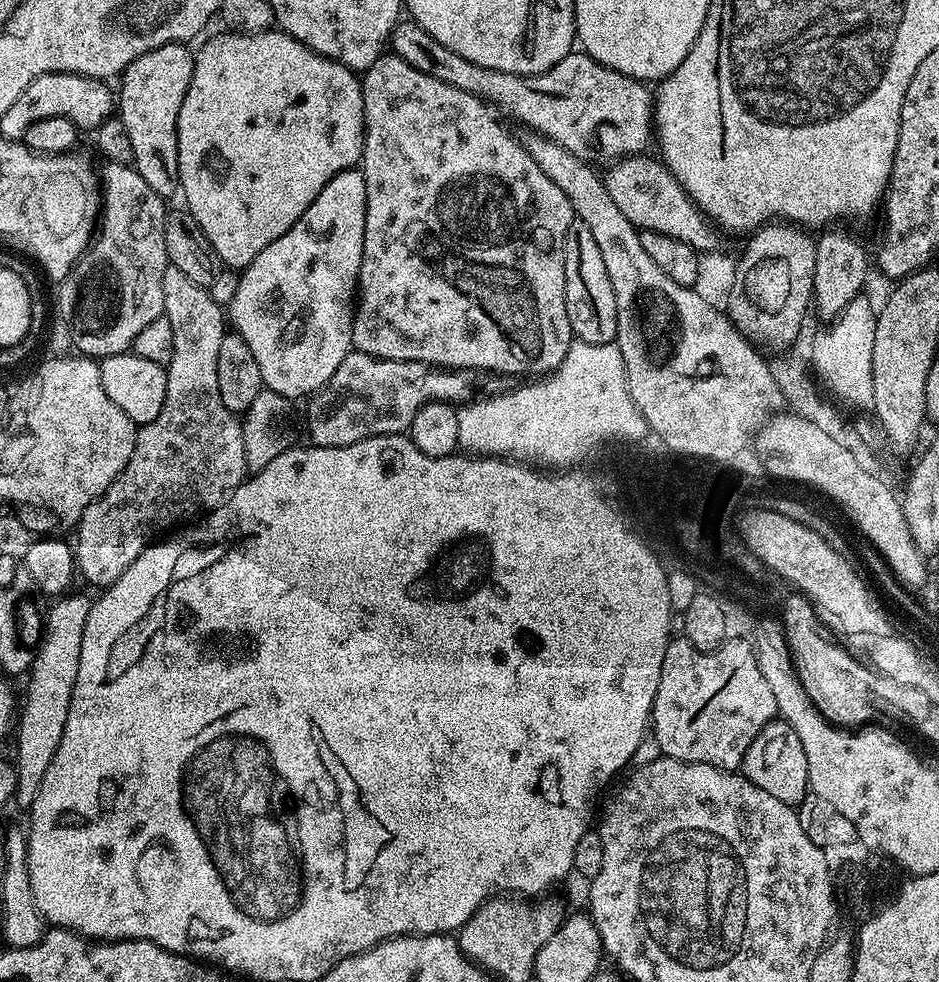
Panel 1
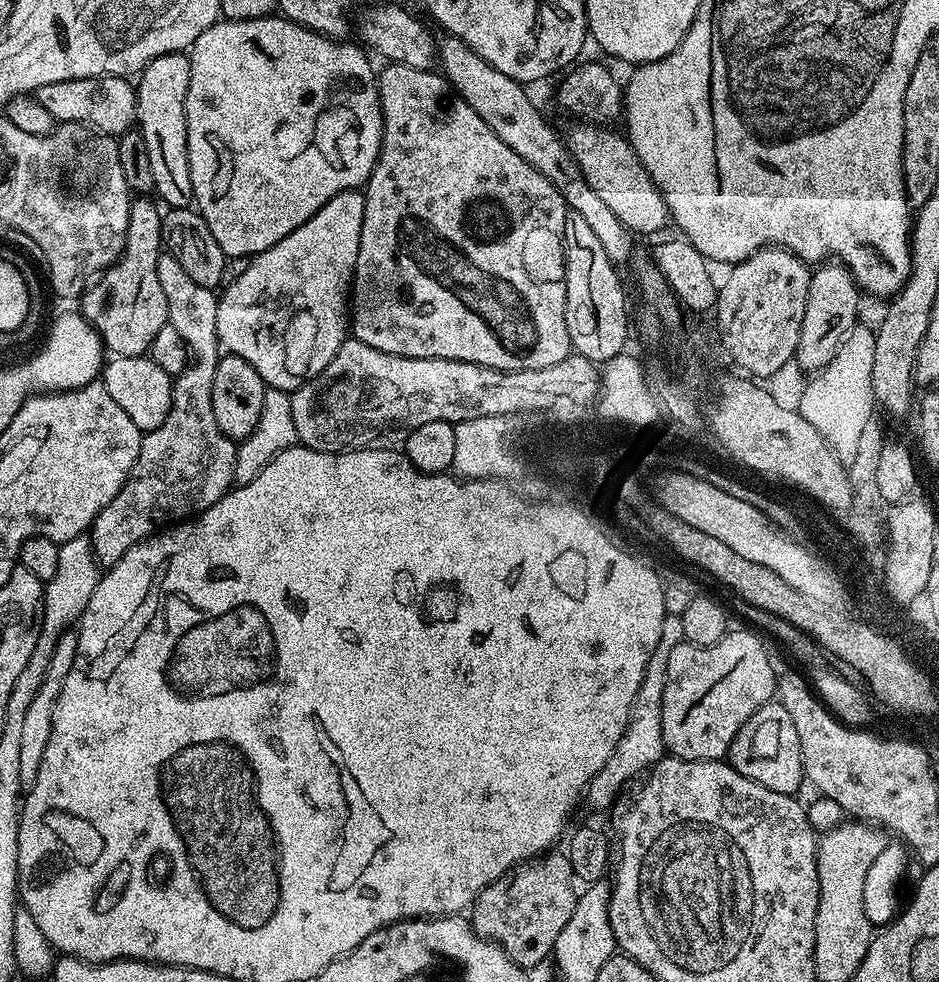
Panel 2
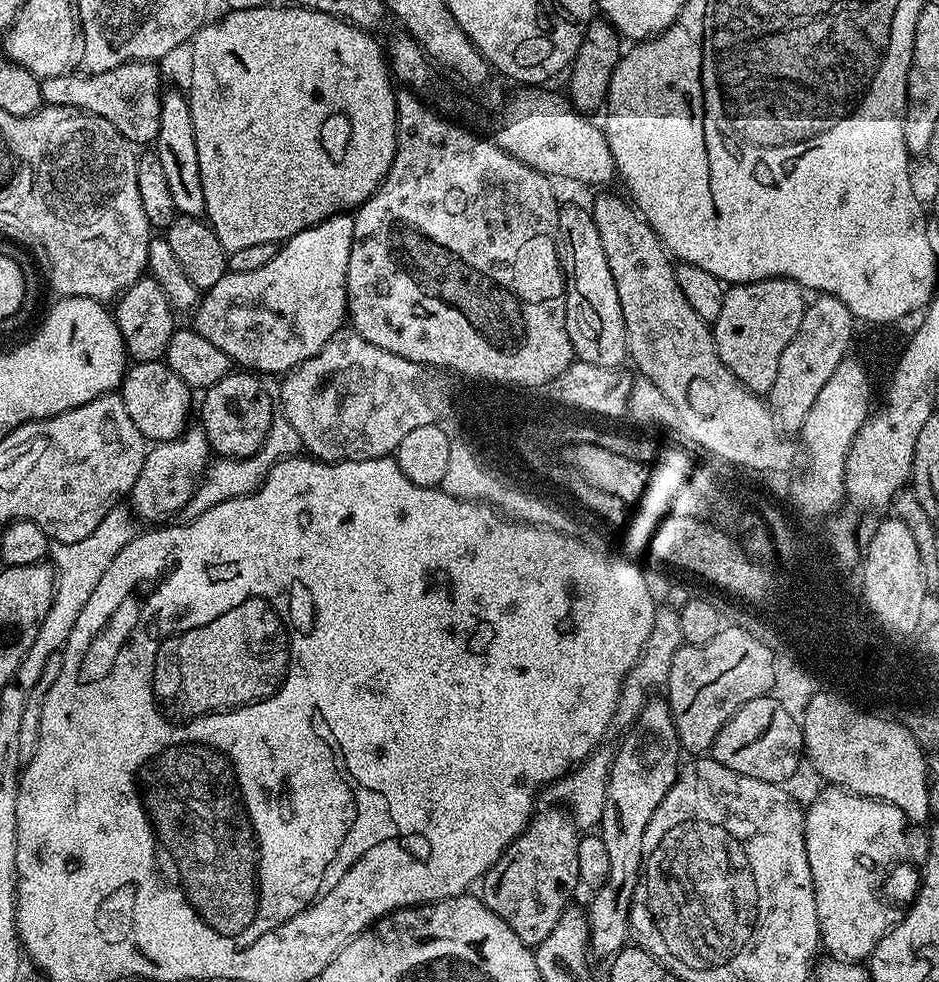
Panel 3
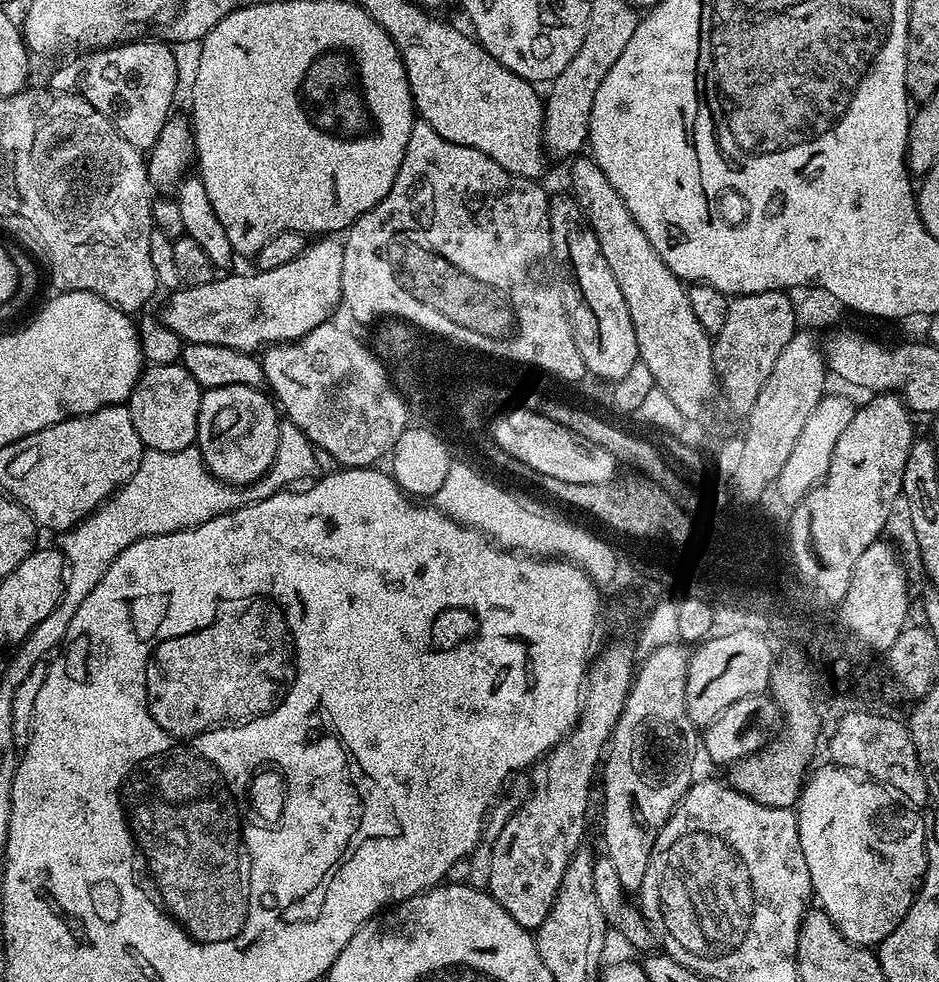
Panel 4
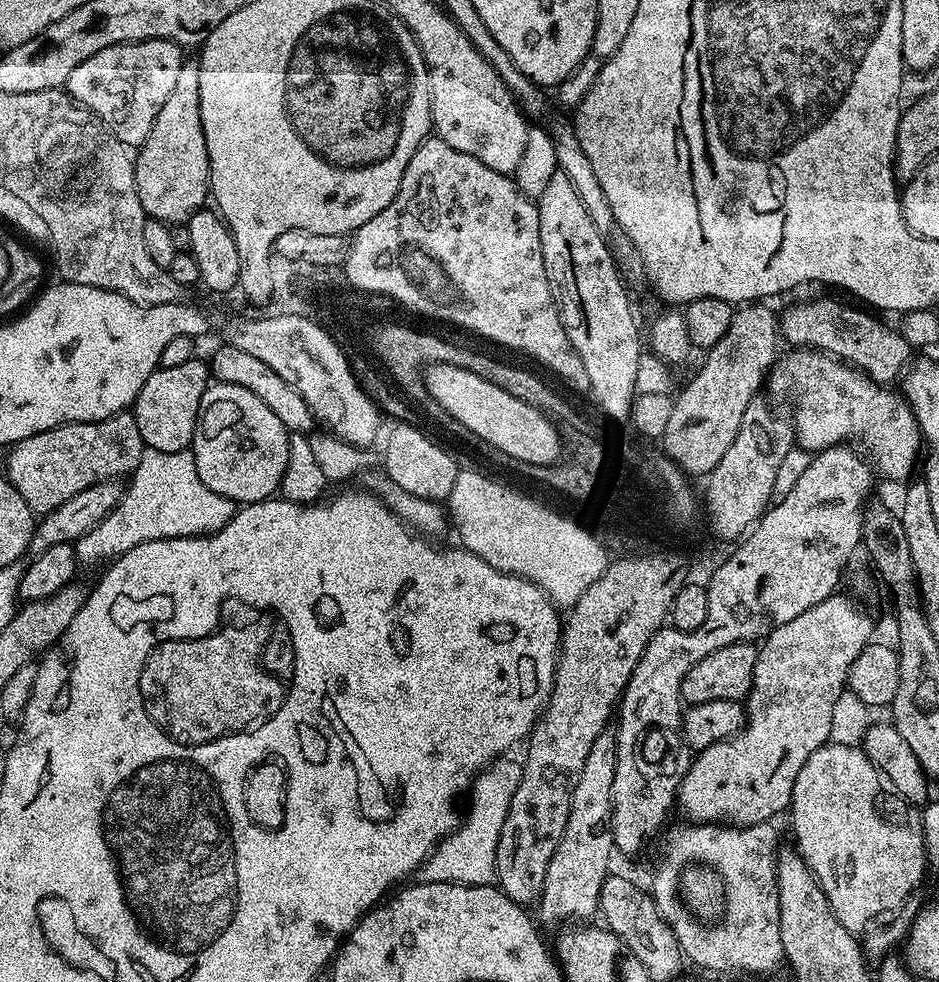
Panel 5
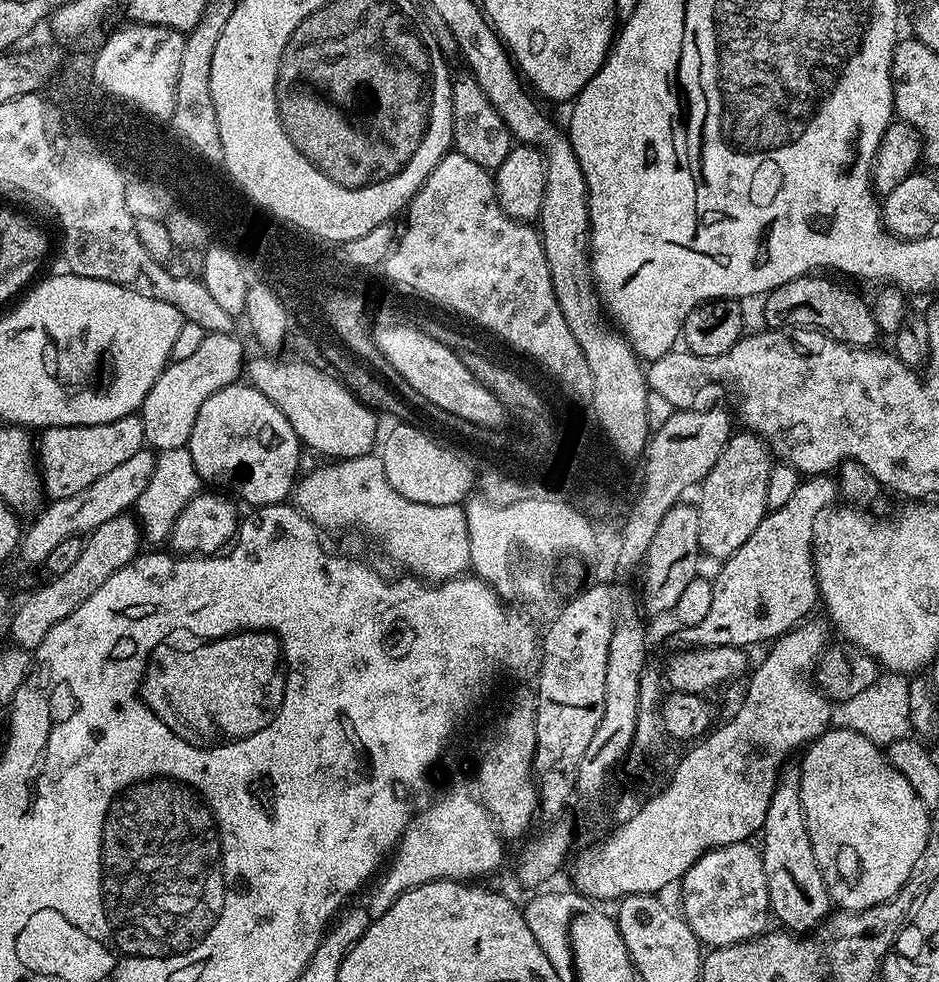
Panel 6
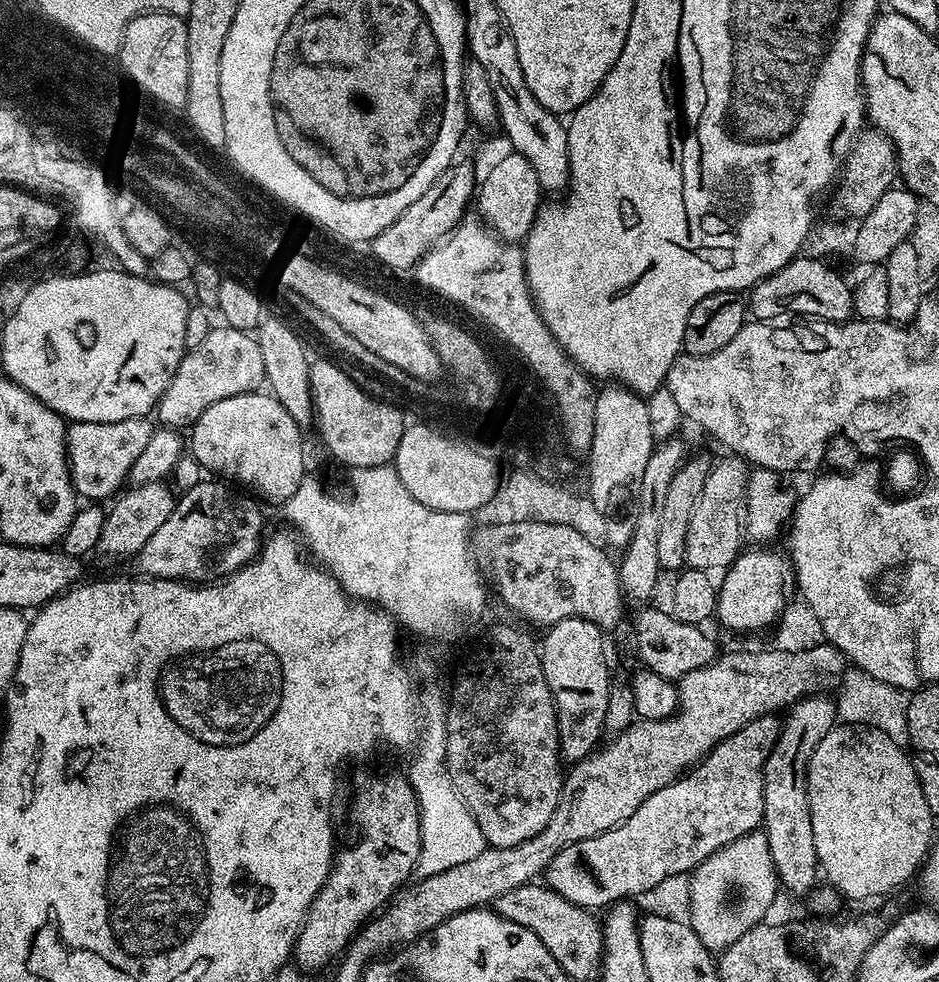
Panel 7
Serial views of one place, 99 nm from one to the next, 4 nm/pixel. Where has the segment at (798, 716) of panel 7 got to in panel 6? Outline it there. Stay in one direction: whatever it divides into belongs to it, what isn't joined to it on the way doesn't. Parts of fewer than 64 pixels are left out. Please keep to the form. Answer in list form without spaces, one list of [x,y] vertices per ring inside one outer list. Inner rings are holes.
[[[796,762],[785,763],[784,767],[780,770],[780,777],[776,779],[776,789],[774,794],[770,798],[770,808],[766,810],[766,822],[762,829],[762,837],[764,836],[764,844],[762,843],[762,851],[760,857],[762,858],[762,866],[766,870],[766,886],[768,887],[768,907],[771,915],[774,917],[777,925],[783,926],[789,932],[795,932],[797,934],[808,934],[813,930],[820,927],[824,923],[826,917],[830,912],[830,901],[828,898],[828,887],[826,882],[822,878],[822,870],[818,870],[818,862],[814,858],[814,846],[810,846],[810,834],[808,833],[808,827],[806,826],[806,818],[804,817],[804,811],[802,810],[802,798],[800,797],[800,766]]]

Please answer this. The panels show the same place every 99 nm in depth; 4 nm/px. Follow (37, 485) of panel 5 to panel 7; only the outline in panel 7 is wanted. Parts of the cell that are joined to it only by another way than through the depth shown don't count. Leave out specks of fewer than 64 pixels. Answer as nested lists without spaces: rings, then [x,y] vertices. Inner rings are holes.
[[[135,416],[122,422],[72,422],[67,425],[68,472],[72,475],[77,497],[88,502],[104,502],[125,487],[133,466],[138,458],[142,458],[146,446],[150,446],[154,431],[154,424],[150,421],[143,416]]]

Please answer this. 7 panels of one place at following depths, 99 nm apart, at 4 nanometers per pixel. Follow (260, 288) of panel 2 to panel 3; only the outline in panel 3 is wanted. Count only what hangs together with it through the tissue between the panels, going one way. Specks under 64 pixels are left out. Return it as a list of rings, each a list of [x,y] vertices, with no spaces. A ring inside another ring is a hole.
[[[348,214],[332,216],[328,220],[322,221],[321,224],[306,227],[298,234],[294,234],[288,240],[283,241],[274,254],[274,258],[270,258],[270,262],[266,262],[266,266],[261,266],[258,270],[249,270],[246,274],[229,271],[222,278],[222,282],[214,282],[214,286],[201,295],[200,302],[194,309],[196,332],[202,334],[202,338],[206,338],[206,342],[214,342],[214,346],[218,346],[218,350],[225,352],[239,367],[241,364],[244,368],[253,368],[256,371],[253,373],[287,374],[291,372],[293,368],[297,368],[302,362],[314,358],[314,354],[318,354],[318,350],[322,350],[322,346],[326,346],[326,342],[330,342],[330,338],[334,333],[345,327],[348,315],[348,267],[350,266],[350,250],[352,249],[353,238],[353,217]]]

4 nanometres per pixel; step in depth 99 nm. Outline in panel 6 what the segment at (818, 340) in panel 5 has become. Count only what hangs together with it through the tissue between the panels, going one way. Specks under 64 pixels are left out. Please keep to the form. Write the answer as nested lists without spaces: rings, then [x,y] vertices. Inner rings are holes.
[[[809,274],[799,276],[782,286],[778,286],[773,292],[767,293],[763,297],[764,320],[769,329],[784,330],[789,326],[799,326],[804,330],[819,330],[833,336],[835,340],[840,340],[843,344],[854,344],[857,348],[867,348],[877,343],[876,336],[881,335],[880,328],[876,325],[875,314],[870,307],[869,301],[864,301],[856,292],[851,292],[848,288],[843,288],[840,284],[835,284],[832,280],[827,280],[824,274]]]

